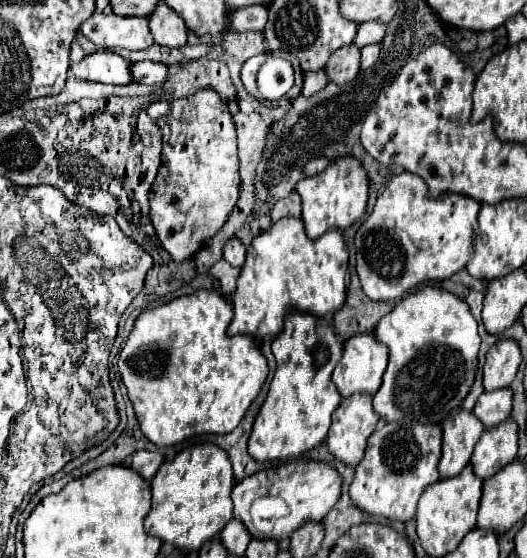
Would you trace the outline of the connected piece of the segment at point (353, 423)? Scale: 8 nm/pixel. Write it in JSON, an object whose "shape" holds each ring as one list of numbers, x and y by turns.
{"shape":[[350,395,342,399,332,415,332,427,326,439,328,451,344,465,356,467,366,451,366,441,378,425,370,395]]}

